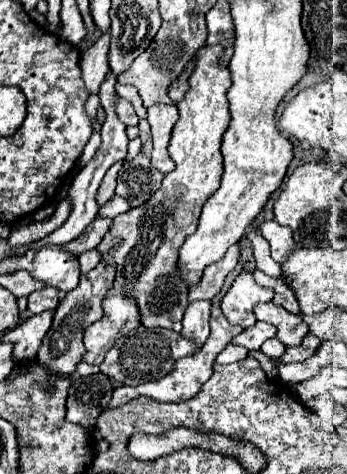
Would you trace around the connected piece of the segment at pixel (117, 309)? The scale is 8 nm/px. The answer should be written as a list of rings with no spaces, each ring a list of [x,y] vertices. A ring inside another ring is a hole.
[[[109,294],[103,300],[105,316],[93,322],[83,336],[83,344],[87,354],[83,360],[87,364],[101,364],[105,354],[113,348],[115,340],[135,326],[139,326],[139,310],[133,298],[125,298],[121,294]]]

